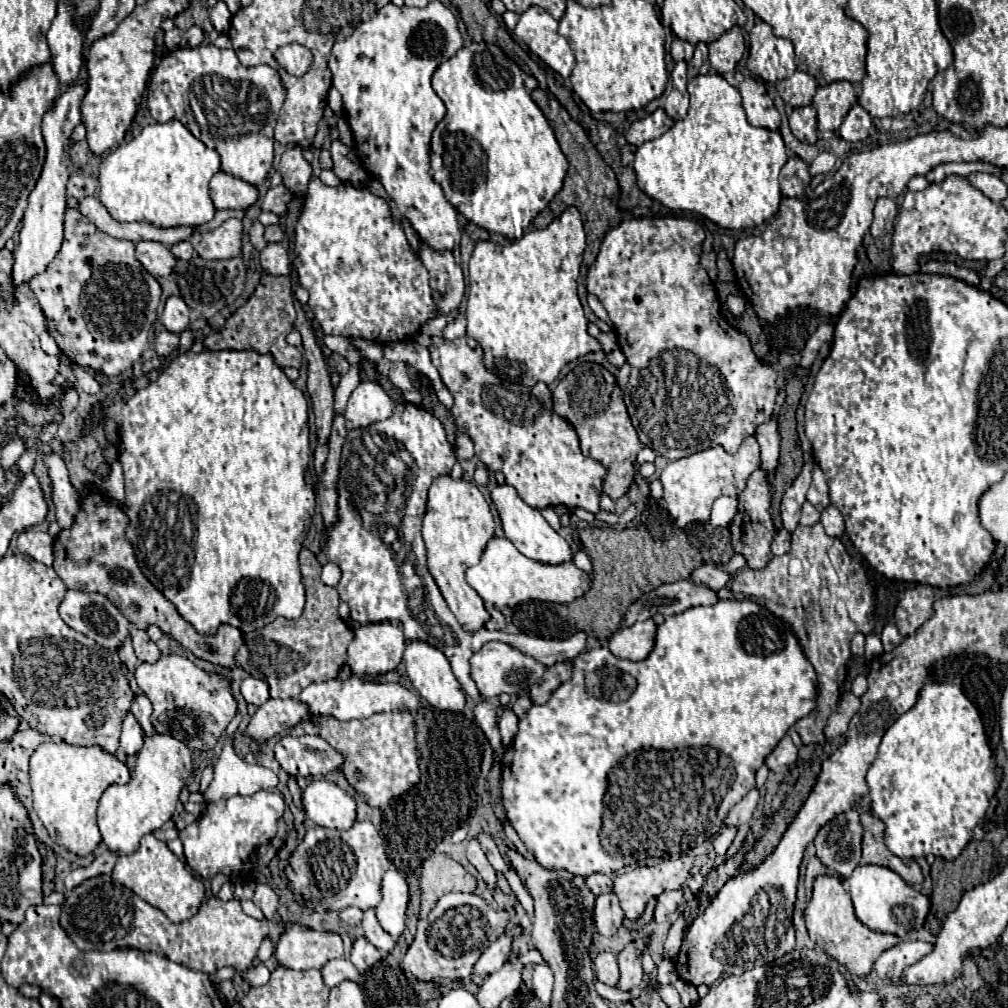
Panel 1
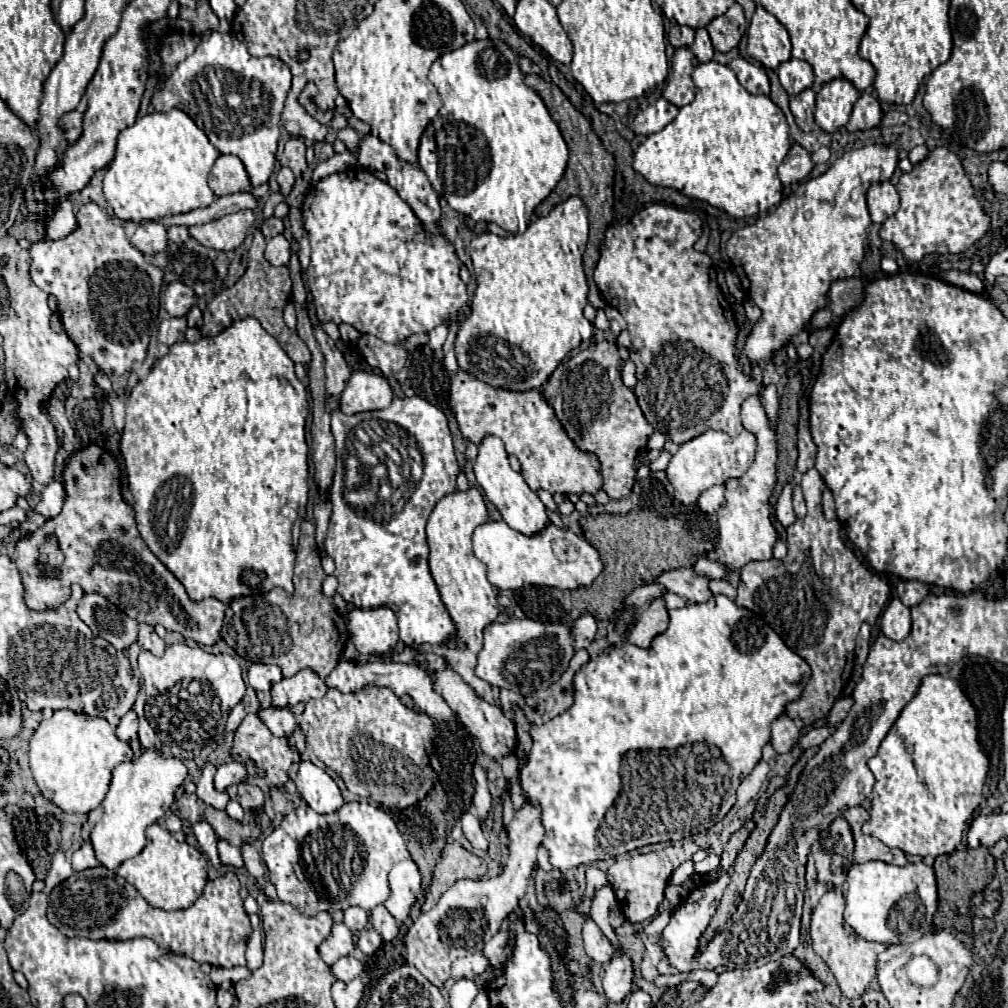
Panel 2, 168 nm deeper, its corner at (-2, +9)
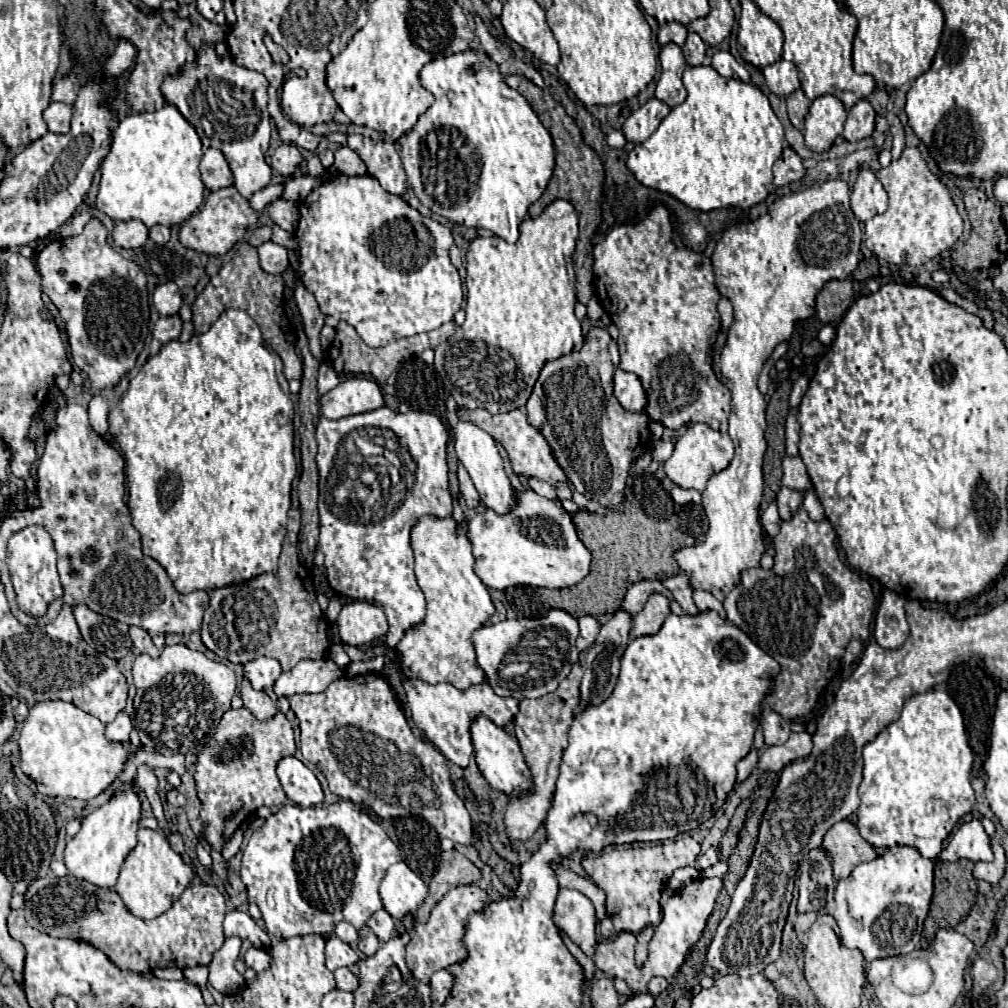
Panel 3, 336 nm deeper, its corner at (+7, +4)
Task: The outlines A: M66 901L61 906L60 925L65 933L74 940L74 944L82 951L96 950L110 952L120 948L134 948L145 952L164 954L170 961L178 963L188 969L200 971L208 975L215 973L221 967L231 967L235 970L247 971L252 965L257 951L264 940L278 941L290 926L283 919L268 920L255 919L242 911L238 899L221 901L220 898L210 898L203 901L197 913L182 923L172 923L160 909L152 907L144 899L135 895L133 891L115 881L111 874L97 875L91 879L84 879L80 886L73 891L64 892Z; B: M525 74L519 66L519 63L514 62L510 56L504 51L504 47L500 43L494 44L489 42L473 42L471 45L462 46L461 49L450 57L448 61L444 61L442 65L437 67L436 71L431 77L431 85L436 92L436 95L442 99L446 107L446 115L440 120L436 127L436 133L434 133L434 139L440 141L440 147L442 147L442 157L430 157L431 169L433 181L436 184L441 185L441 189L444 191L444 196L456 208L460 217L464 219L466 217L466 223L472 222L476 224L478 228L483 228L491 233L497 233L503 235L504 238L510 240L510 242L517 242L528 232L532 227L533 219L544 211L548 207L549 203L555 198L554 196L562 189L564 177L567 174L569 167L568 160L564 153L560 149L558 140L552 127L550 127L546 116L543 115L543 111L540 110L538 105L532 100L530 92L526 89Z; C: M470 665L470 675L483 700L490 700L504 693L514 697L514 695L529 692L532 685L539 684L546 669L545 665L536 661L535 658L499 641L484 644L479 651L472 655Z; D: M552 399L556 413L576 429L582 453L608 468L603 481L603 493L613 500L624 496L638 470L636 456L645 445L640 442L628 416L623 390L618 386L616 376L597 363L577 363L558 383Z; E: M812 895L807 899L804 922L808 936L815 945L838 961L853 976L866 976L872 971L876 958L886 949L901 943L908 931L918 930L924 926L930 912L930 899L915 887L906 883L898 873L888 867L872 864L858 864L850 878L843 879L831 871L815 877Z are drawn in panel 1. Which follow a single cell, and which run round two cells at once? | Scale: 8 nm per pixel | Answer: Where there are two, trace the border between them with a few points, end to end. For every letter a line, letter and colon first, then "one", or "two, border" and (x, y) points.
A: one
B: one
C: one
D: one
E: two, border (845, 879), (845, 885), (855, 914), (873, 930), (890, 932), (903, 939)

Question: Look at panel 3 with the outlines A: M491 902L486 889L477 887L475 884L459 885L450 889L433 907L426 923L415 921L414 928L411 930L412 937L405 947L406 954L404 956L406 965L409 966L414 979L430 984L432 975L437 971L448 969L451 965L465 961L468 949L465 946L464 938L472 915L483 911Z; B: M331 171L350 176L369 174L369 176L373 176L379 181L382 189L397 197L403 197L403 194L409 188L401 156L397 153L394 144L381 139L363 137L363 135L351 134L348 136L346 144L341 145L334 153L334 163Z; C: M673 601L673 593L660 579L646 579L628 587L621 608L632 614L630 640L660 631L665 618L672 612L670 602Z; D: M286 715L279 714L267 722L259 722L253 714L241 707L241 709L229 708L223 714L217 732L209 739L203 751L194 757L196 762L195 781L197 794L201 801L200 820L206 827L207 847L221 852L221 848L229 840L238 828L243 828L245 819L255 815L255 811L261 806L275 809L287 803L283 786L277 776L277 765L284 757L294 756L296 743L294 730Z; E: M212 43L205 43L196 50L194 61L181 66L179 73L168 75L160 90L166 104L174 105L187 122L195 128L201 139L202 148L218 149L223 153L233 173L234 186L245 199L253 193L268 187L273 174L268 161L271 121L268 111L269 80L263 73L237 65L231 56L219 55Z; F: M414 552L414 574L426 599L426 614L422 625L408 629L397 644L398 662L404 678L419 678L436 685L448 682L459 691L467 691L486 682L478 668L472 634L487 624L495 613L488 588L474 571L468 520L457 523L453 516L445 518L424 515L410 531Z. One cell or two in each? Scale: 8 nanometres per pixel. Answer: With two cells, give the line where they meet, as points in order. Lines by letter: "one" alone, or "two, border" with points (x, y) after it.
A: one
B: two, border (346, 143), (365, 165), (367, 173)
C: two, border (670, 601), (664, 595), (655, 592), (632, 616)
D: one
E: one
F: one

